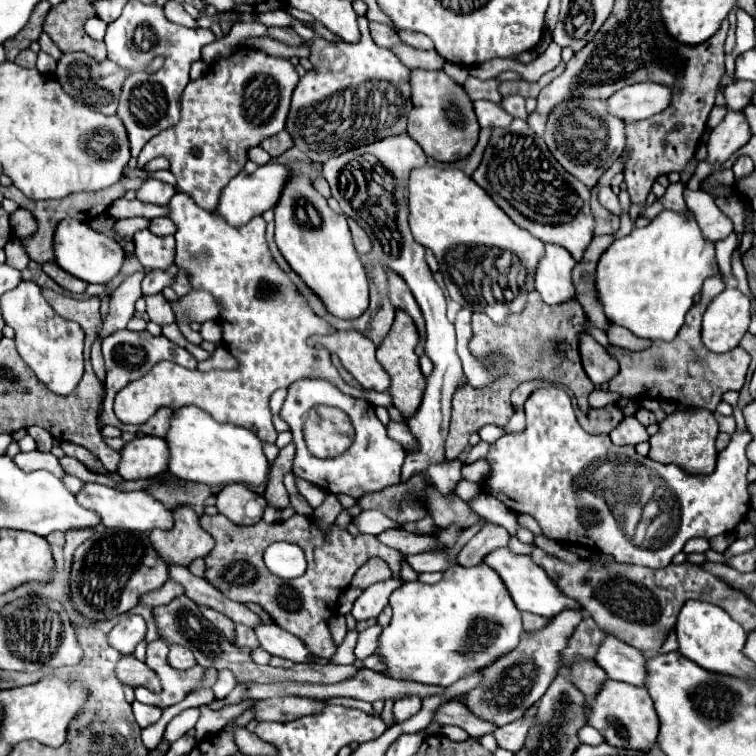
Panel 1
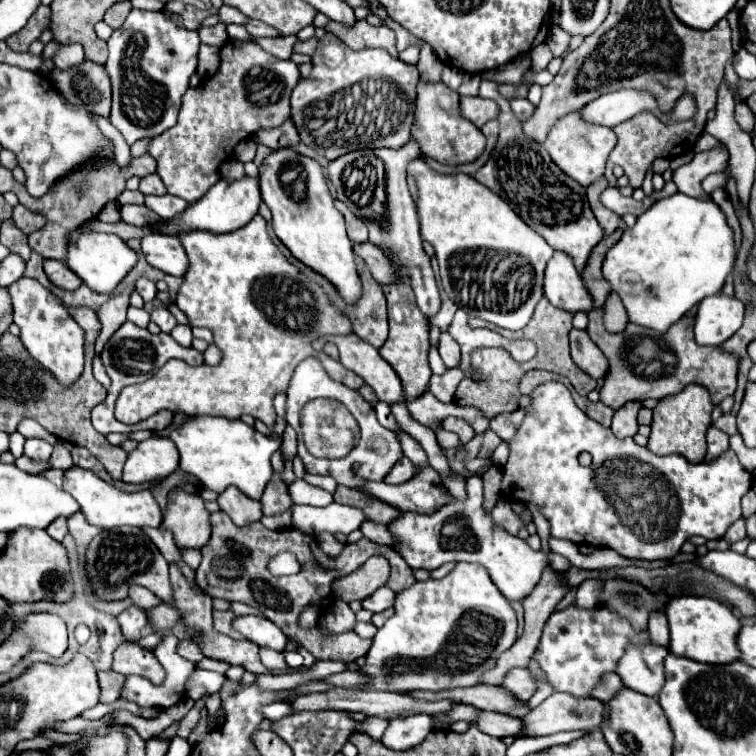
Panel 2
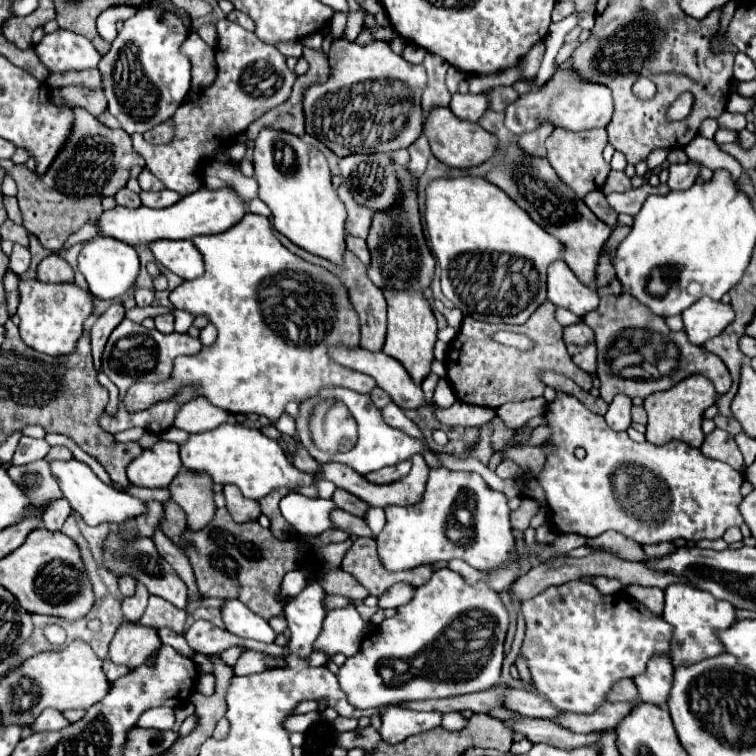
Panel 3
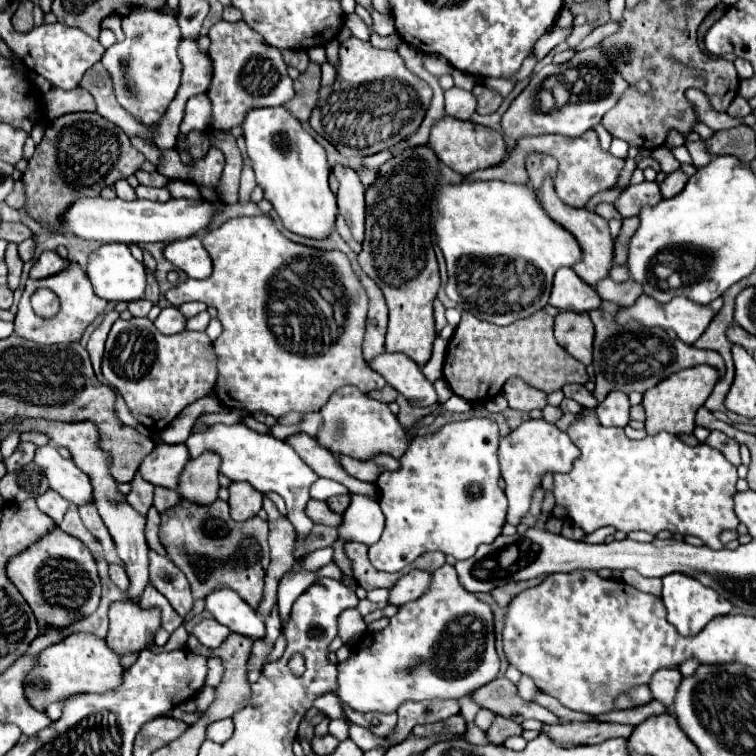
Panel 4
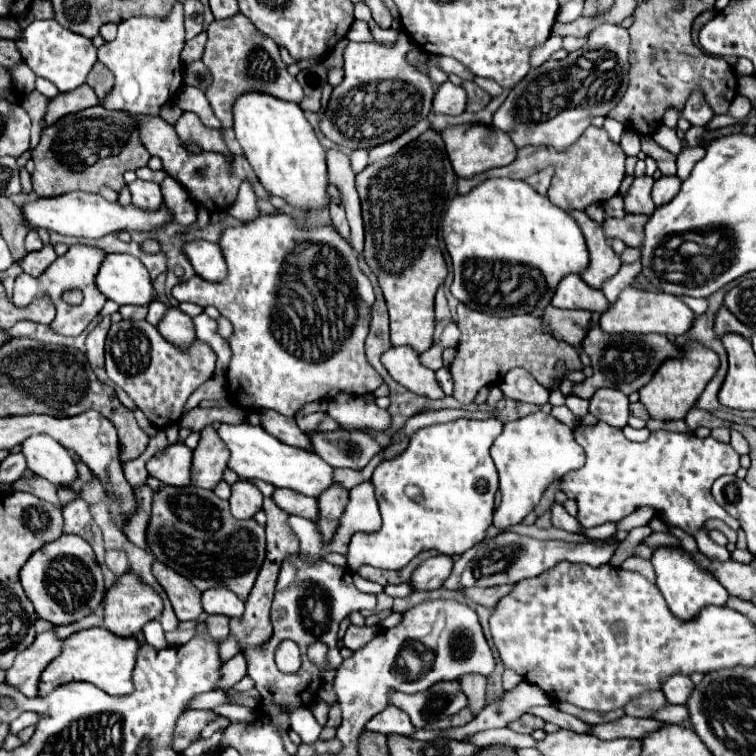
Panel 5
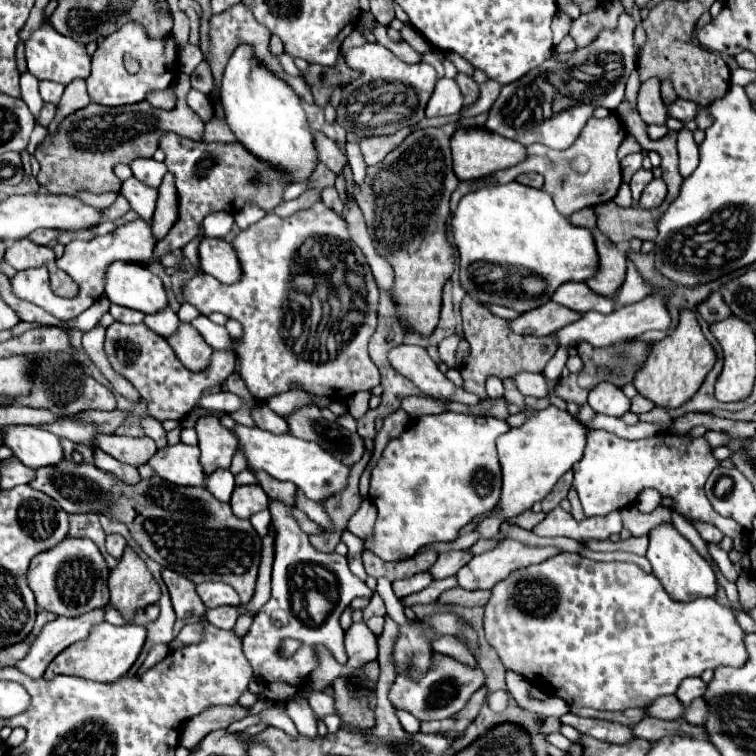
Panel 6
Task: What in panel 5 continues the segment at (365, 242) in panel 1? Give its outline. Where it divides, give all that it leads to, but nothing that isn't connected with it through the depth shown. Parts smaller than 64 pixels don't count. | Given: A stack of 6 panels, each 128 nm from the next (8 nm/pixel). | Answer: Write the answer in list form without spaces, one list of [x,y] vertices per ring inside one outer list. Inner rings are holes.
[[[338,148],[326,150],[328,182],[340,190],[340,198],[346,206],[346,218],[350,224],[350,244],[364,258],[364,224],[360,214],[360,200],[354,188],[354,172],[348,162],[348,154]]]

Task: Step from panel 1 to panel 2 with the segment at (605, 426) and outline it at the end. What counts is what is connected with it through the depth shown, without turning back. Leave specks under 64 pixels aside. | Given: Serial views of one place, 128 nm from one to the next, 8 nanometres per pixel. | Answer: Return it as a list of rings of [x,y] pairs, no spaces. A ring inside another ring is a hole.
[[[572,388],[572,396],[574,396],[576,404],[578,404],[592,420],[596,420],[596,422],[600,422],[600,424],[604,424],[604,426],[610,426],[610,420],[612,420],[612,414],[614,414],[612,408],[608,408],[608,406],[602,404],[602,402],[590,402],[586,396],[578,396],[578,392],[576,392],[574,388]]]

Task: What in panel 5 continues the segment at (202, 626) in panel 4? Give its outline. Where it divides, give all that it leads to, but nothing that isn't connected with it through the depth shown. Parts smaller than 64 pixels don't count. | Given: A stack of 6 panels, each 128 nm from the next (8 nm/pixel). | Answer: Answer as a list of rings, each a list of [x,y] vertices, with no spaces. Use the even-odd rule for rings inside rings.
[[[210,614],[206,618],[206,624],[208,624],[208,630],[210,634],[216,638],[216,640],[224,640],[228,636],[228,624],[230,620],[226,616],[220,616],[220,614]]]

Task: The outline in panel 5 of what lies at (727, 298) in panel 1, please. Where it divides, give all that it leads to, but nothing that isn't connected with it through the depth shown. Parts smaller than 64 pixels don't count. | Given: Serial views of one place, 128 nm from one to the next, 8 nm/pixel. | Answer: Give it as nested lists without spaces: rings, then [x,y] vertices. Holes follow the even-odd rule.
[[[626,288],[618,296],[618,300],[608,308],[608,312],[604,312],[600,316],[598,324],[600,324],[604,334],[648,334],[648,332],[660,332],[660,334],[678,336],[678,334],[684,334],[692,326],[694,318],[696,318],[696,314],[672,294],[644,292],[644,290]]]

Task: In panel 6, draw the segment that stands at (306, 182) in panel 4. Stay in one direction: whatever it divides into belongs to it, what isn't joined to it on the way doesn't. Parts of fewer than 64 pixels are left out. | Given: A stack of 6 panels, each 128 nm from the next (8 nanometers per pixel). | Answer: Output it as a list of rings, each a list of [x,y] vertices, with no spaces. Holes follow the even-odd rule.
[[[242,44],[232,52],[222,76],[220,102],[236,140],[254,156],[280,168],[288,182],[300,182],[312,176],[318,158],[312,146],[312,132],[306,128],[308,122],[300,98],[292,92],[288,82],[280,80],[266,64],[256,60],[250,44]]]

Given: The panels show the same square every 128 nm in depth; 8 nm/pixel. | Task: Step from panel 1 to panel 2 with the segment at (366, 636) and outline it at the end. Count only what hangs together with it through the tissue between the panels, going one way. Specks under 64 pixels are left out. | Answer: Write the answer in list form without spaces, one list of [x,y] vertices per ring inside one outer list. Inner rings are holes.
[[[216,512],[216,524],[212,526],[212,536],[208,544],[202,548],[202,564],[196,570],[196,584],[202,592],[210,594],[212,598],[224,598],[228,602],[244,602],[248,606],[258,608],[268,620],[278,624],[278,628],[286,636],[294,636],[314,658],[318,660],[340,660],[340,662],[354,662],[356,658],[364,656],[370,648],[370,640],[360,638],[356,632],[346,632],[340,636],[324,636],[320,632],[320,624],[312,630],[302,630],[298,626],[298,614],[304,606],[314,604],[320,606],[320,612],[324,612],[332,604],[332,590],[330,584],[338,576],[346,576],[360,568],[372,554],[384,556],[390,562],[392,574],[386,582],[394,592],[402,592],[404,588],[410,588],[416,578],[412,574],[412,568],[404,564],[404,560],[390,548],[376,542],[370,542],[368,538],[362,538],[354,544],[346,544],[344,552],[338,558],[326,558],[326,554],[320,550],[316,538],[296,532],[296,528],[286,530],[268,530],[264,538],[264,526],[262,522],[248,524],[244,528],[238,528],[226,512]],[[282,550],[290,550],[298,556],[300,572],[294,576],[272,576],[268,570],[268,562],[272,556],[276,556]]]

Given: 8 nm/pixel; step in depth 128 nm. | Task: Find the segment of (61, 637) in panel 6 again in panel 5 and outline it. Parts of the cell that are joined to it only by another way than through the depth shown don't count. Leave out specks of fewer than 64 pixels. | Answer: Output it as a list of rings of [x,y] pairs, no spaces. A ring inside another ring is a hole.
[[[54,628],[38,634],[34,644],[16,656],[12,668],[6,672],[6,682],[18,686],[26,696],[36,696],[40,674],[62,652],[62,646],[64,638],[58,638]]]

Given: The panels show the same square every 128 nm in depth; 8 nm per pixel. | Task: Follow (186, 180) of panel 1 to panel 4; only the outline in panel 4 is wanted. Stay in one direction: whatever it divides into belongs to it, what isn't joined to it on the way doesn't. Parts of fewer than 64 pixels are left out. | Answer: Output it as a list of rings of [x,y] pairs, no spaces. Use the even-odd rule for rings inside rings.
[[[244,20],[240,22],[216,22],[210,32],[208,56],[212,60],[212,84],[208,88],[208,98],[212,100],[212,122],[214,130],[230,130],[240,126],[246,112],[258,106],[282,106],[294,96],[292,78],[286,72],[282,52],[264,42],[264,38],[254,32]],[[132,138],[132,144],[146,156],[146,160],[150,160],[152,164],[158,164],[160,152],[158,152],[150,142],[144,142],[144,140],[140,140],[140,138]]]

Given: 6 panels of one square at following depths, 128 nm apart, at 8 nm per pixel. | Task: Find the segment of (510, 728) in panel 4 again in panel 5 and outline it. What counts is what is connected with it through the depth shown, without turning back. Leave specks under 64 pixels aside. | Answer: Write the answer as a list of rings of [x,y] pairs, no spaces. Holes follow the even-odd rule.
[[[524,714],[520,720],[512,722],[508,728],[512,728],[514,732],[518,734],[534,734],[534,730],[540,730],[544,728],[544,720],[540,720],[538,716],[532,716],[532,714]]]

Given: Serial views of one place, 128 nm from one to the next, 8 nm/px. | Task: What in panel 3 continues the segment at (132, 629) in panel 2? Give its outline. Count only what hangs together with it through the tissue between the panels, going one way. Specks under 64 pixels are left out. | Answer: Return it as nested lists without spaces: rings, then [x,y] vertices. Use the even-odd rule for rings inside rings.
[[[136,580],[136,592],[130,598],[122,600],[122,612],[124,612],[124,620],[128,622],[138,622],[140,616],[146,610],[148,604],[148,590],[144,588],[144,584],[140,584],[140,580]]]

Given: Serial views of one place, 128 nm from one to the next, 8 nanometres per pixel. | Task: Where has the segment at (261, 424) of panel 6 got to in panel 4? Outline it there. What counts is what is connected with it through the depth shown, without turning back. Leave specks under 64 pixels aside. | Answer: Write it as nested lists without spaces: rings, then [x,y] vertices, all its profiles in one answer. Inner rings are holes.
[[[304,432],[292,434],[284,440],[286,444],[290,444],[290,448],[294,448],[300,458],[304,458],[304,462],[322,478],[332,478],[336,482],[342,482],[350,492],[360,492],[360,494],[370,494],[376,496],[376,488],[368,482],[360,482],[352,476],[348,476],[340,464],[336,462],[334,454],[328,452],[326,448],[320,448],[320,444],[316,444],[316,438],[310,438]]]

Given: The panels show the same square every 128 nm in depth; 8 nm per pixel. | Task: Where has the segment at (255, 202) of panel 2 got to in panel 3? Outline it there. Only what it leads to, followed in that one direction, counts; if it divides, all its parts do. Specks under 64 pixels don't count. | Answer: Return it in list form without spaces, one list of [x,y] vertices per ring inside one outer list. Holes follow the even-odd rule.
[[[200,188],[188,196],[182,196],[176,204],[168,208],[126,208],[114,206],[112,210],[104,210],[92,224],[98,228],[98,234],[116,238],[130,246],[134,244],[150,244],[156,240],[190,240],[200,234],[220,234],[242,220],[246,214],[246,204],[238,198],[234,190],[208,190]]]

